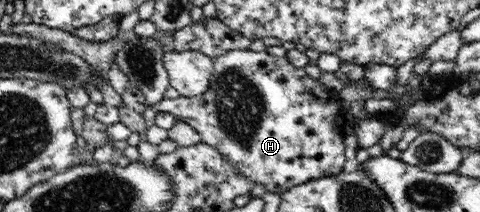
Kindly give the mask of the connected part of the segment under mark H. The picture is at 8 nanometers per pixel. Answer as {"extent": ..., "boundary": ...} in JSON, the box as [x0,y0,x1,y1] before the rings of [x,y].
{"extent":[149,48,349,194],"boundary":[[[248,48],[229,51],[215,58],[213,66],[209,90],[200,98],[163,99],[149,106],[157,113],[170,113],[188,123],[201,135],[203,143],[215,146],[229,157],[239,174],[247,176],[251,182],[263,183],[267,191],[282,194],[301,183],[339,175],[348,167],[343,137],[349,129],[335,123],[335,119],[345,112],[338,103],[337,92],[327,91],[319,81],[310,79],[302,68],[294,67],[285,57],[273,57],[265,51],[250,51]]]}

